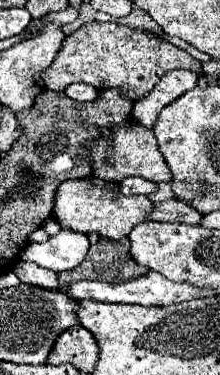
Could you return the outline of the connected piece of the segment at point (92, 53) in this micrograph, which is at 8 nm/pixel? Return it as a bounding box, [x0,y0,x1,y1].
[43,22,203,100]

